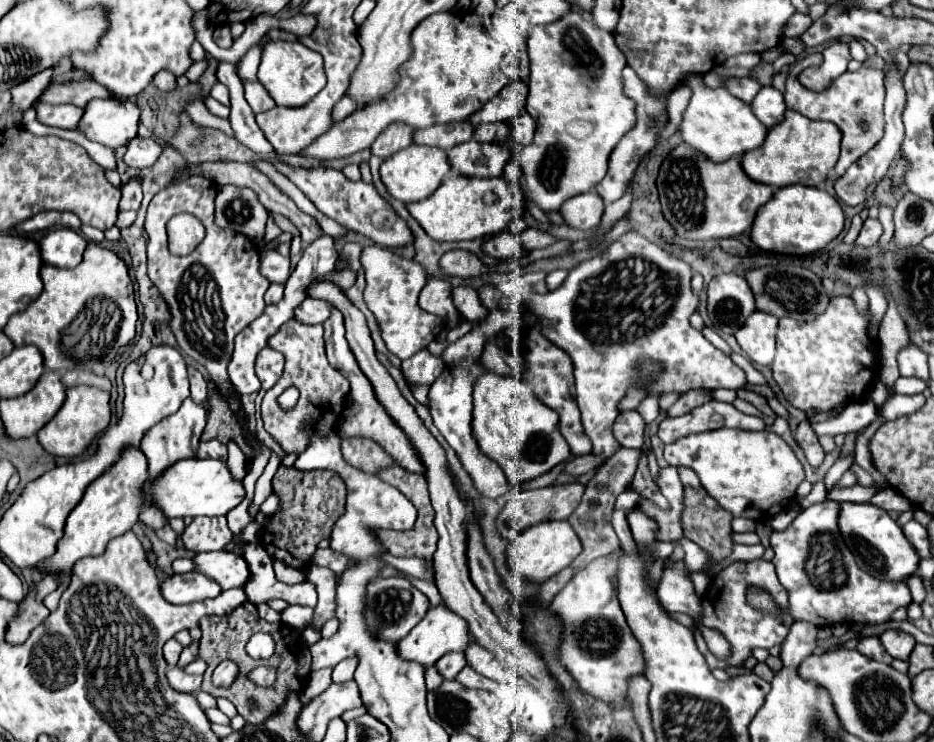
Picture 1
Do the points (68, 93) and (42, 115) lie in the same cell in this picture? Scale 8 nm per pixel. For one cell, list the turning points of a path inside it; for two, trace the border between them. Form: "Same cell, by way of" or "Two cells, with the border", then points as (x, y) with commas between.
Two cells, with the border (41, 102), (56, 105), (70, 104), (84, 109)

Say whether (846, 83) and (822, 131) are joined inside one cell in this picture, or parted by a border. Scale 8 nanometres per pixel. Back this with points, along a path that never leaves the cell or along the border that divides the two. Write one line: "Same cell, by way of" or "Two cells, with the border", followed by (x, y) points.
Two cells, with the border (790, 109), (799, 112), (799, 114), (811, 120), (832, 122), (835, 126), (839, 127), (839, 130), (842, 132), (842, 140), (840, 156), (834, 169)

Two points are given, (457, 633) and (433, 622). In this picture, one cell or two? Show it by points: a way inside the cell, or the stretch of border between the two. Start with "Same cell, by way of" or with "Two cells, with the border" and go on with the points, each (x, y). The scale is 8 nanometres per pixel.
Same cell, by way of (448, 620)

